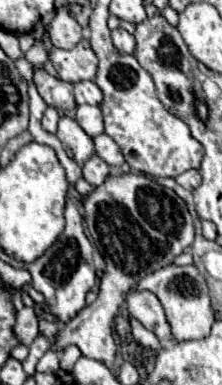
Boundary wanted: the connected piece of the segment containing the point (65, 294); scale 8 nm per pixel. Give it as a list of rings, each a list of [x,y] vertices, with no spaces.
[[[70,199],[66,201],[64,217],[66,217],[66,229],[56,239],[56,243],[42,257],[38,257],[38,261],[24,265],[32,275],[32,287],[46,297],[46,303],[50,305],[52,315],[56,315],[62,323],[70,321],[86,305],[84,297],[96,285],[92,245],[88,237],[84,235],[82,217],[78,213],[78,207]]]

